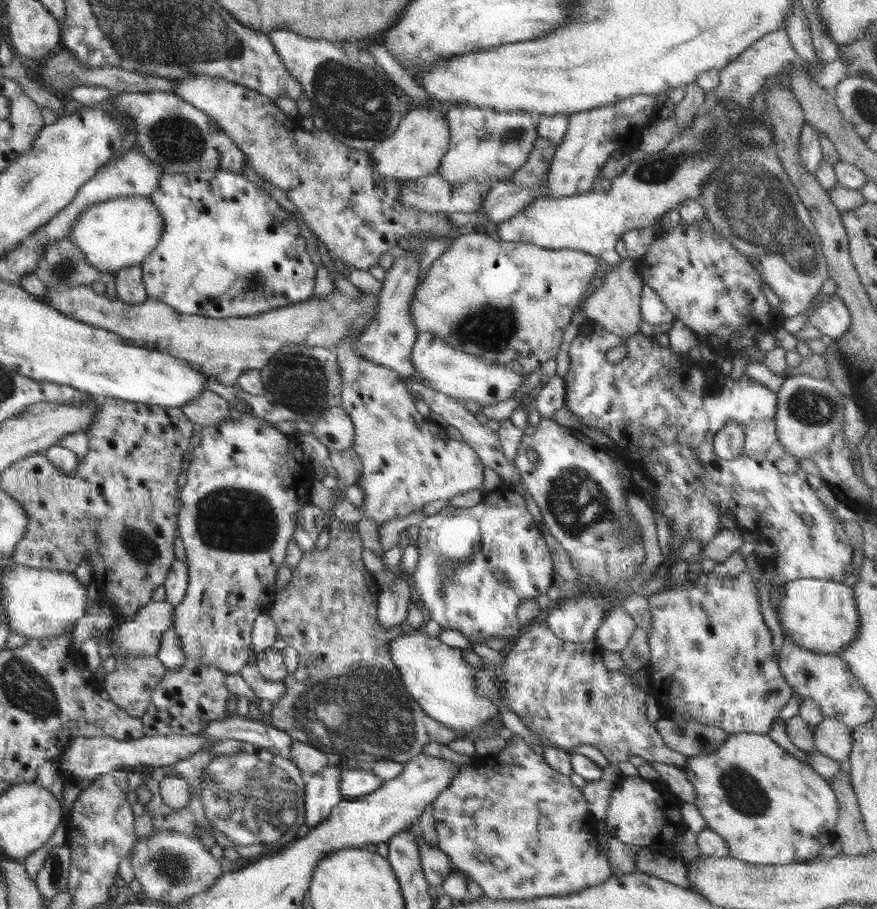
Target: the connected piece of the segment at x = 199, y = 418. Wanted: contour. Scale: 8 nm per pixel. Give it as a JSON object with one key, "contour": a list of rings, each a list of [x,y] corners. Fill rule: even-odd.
{"contour":[[[204,390],[204,394],[181,407],[182,412],[192,422],[202,427],[220,424],[230,417],[232,403],[221,398],[216,392]]]}

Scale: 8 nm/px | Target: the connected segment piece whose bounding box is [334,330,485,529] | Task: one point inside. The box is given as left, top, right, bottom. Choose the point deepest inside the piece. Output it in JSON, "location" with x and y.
{"location":[407,461]}

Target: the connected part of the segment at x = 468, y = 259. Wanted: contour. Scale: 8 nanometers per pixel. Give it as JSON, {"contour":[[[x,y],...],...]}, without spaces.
{"contour":[[[485,230],[477,231],[468,234],[458,234],[452,241],[447,252],[445,251],[439,258],[430,264],[430,268],[426,272],[424,279],[417,284],[414,289],[413,297],[410,301],[409,310],[413,324],[420,332],[433,332],[439,336],[448,346],[453,346],[456,350],[461,350],[470,355],[480,357],[488,363],[496,363],[518,371],[526,375],[534,372],[540,372],[542,364],[553,360],[559,354],[559,351],[564,347],[563,330],[565,326],[571,322],[574,312],[578,312],[583,304],[583,300],[588,296],[593,288],[590,284],[591,278],[596,274],[598,268],[599,257],[581,250],[572,249],[550,249],[536,246],[535,244],[518,242],[504,242],[497,237],[495,231]]]}

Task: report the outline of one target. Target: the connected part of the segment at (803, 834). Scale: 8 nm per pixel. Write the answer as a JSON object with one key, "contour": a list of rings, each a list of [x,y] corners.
{"contour":[[[730,734],[718,750],[686,757],[680,770],[686,772],[686,778],[696,790],[697,811],[704,817],[706,826],[726,840],[730,857],[752,865],[806,863],[838,839],[835,826],[839,804],[829,780],[774,743],[768,734]]]}

